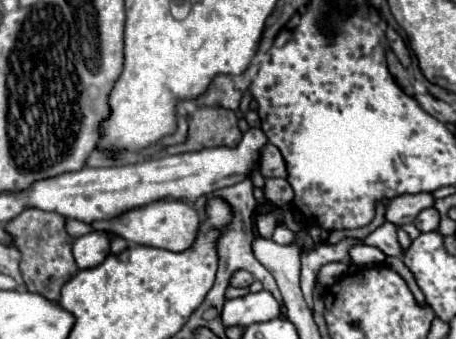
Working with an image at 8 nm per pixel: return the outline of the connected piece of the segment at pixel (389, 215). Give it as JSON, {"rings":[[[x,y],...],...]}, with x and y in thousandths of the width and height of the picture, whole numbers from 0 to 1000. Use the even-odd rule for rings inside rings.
{"rings":[[[914,569],[914,575],[875,575],[857,587],[844,611],[844,646],[871,670],[888,658],[906,658],[919,622],[936,617],[950,605],[950,575],[945,569]]]}

